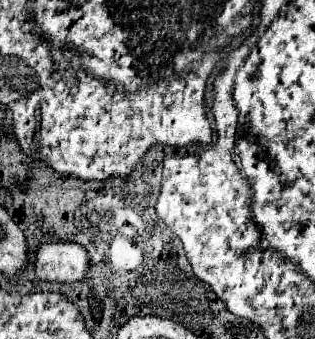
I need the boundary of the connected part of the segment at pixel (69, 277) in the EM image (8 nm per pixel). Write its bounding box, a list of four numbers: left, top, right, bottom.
[35,244,89,284]

